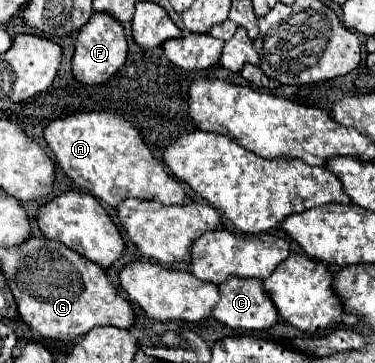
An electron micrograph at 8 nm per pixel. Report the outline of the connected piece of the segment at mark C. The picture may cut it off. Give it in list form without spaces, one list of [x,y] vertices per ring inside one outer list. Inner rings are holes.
[[[229,277],[223,285],[219,285],[221,301],[213,311],[213,317],[233,329],[243,329],[243,331],[263,331],[273,327],[279,321],[277,309],[273,301],[269,299],[263,281],[259,279],[239,279],[239,277]]]

